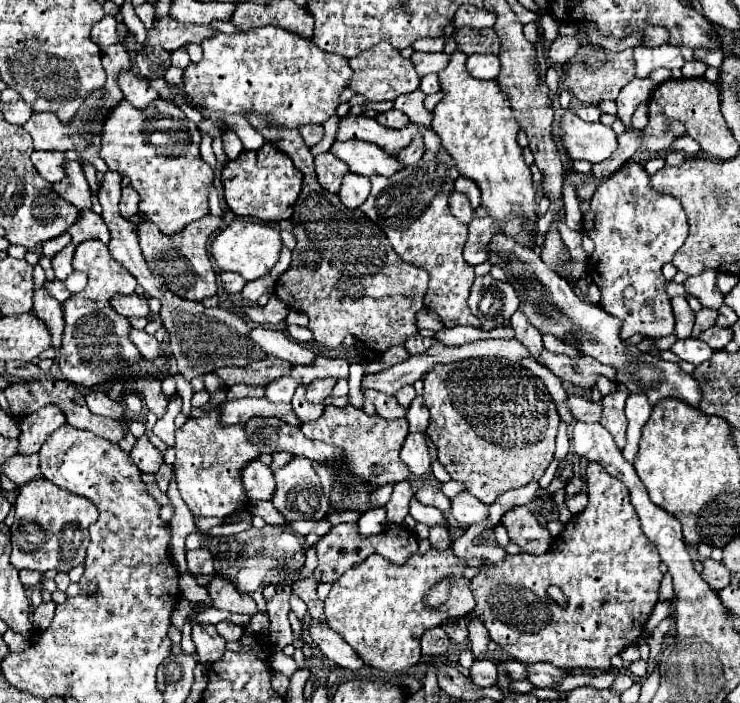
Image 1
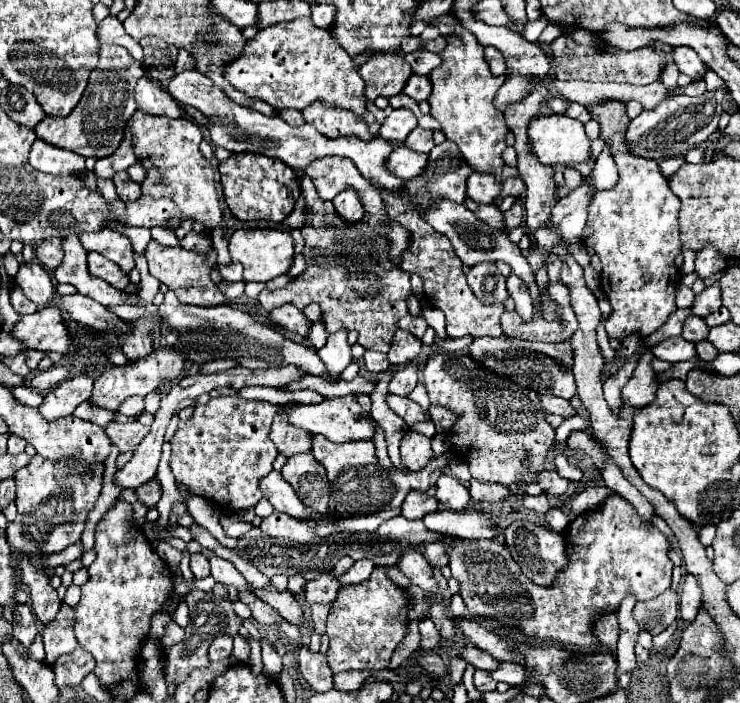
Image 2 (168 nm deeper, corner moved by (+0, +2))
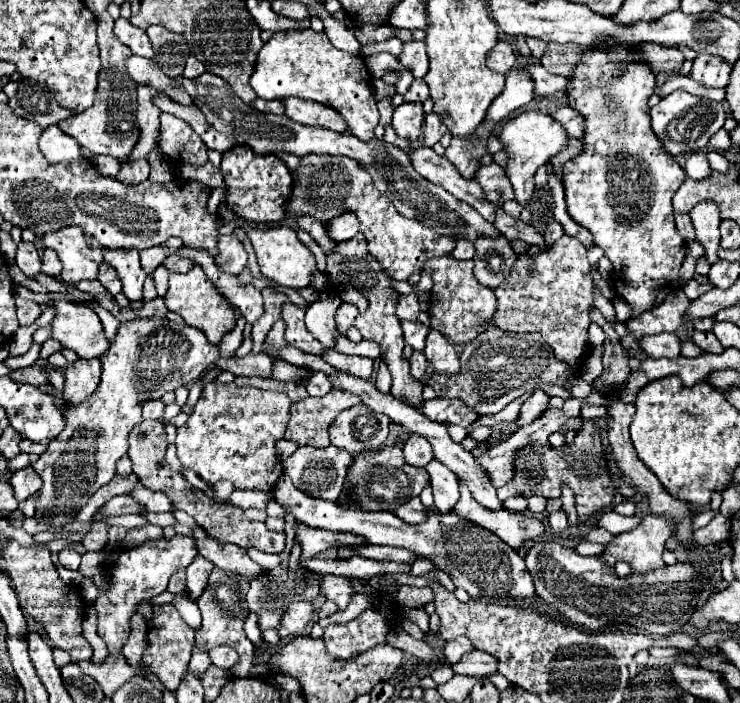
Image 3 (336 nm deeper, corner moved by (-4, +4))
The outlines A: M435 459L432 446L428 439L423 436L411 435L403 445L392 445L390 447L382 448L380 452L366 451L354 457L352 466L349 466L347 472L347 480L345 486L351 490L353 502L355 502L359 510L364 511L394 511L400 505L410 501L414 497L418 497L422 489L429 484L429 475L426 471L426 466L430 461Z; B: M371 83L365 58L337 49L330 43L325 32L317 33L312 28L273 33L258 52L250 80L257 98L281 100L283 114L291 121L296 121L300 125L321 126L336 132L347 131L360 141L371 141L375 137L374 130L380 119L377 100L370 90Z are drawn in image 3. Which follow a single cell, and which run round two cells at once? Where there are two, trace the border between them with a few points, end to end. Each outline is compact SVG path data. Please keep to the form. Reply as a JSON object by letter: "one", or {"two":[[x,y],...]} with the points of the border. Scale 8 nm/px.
{"A":{"two":[[401,446],[403,459],[408,465],[424,468]]},"B":{"two":[[280,99],[287,96],[297,96],[328,104],[343,119],[347,130]]}}

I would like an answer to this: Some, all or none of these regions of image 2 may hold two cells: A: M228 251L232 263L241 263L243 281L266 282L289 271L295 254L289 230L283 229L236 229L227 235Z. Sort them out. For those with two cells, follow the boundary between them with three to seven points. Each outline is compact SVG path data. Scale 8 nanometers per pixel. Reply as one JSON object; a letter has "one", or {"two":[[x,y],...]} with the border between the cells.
{"A":"one"}

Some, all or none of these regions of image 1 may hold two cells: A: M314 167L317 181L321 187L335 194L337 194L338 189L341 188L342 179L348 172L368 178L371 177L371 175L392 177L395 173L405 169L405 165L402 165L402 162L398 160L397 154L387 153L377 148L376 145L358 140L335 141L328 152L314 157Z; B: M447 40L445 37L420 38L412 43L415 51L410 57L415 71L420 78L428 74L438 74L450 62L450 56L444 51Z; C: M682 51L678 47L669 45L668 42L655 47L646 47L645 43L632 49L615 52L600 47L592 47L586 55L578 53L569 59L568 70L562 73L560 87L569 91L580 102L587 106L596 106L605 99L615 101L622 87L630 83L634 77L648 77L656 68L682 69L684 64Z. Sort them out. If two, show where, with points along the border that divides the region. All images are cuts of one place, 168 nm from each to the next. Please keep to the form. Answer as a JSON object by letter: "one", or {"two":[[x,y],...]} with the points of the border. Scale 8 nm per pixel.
{"A":{"two":[[329,152],[340,158],[347,165],[349,171]]},"B":{"two":[[415,52],[429,52],[442,52]]},"C":{"two":[[633,49],[634,68],[637,76]]}}

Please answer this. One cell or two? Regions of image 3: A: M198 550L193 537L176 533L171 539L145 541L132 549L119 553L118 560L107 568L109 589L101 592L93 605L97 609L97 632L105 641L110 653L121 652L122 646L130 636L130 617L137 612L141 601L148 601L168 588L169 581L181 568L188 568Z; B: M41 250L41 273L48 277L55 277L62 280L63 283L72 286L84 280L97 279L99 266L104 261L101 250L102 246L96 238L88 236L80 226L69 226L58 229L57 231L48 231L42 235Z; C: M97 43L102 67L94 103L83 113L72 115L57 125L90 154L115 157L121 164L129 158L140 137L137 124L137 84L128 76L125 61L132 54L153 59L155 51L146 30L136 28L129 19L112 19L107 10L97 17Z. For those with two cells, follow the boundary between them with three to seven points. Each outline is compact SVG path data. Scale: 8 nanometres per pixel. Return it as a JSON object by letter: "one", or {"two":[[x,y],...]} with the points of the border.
{"A":"one","B":{"two":[[43,249],[51,248],[56,253],[62,266],[59,277]]},"C":{"two":[[115,20],[112,32],[133,53]]}}

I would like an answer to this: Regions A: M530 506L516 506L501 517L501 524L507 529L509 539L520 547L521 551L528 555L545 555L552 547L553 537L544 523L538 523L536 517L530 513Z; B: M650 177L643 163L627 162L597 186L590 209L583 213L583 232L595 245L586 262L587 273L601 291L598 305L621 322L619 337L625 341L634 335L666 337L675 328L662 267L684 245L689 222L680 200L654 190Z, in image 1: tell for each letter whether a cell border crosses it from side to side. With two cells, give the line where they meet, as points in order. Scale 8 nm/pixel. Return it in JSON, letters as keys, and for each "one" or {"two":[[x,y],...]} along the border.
{"A":"one","B":"one"}

